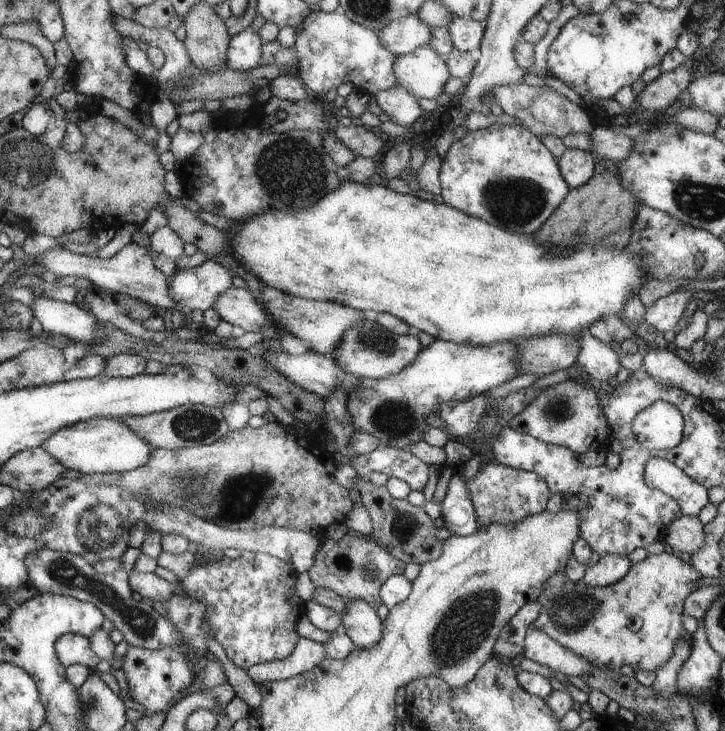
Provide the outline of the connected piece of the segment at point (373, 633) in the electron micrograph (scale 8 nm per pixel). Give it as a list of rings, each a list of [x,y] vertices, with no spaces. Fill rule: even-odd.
[[[348,601],[347,610],[341,616],[342,628],[345,634],[356,644],[356,648],[376,647],[383,638],[383,621],[378,617],[377,610],[363,601]]]

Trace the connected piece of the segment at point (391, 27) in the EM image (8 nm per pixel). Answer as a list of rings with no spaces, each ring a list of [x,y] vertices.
[[[416,15],[406,16],[383,27],[377,36],[394,55],[406,55],[416,48],[426,47],[435,27],[425,24]]]

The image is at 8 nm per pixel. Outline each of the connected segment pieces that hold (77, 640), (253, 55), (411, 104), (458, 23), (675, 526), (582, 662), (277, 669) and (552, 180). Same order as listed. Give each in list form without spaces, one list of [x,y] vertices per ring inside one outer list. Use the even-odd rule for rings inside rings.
[[[66,634],[57,641],[56,645],[58,657],[61,657],[64,666],[74,664],[85,665],[91,672],[96,670],[99,657],[91,648],[89,638],[76,634]]]
[[[252,27],[233,36],[227,53],[227,68],[240,73],[262,65],[262,40]]]
[[[400,84],[378,92],[372,97],[380,109],[390,118],[390,121],[398,125],[412,127],[425,114],[417,98],[408,93]]]
[[[455,18],[448,28],[457,52],[470,52],[480,48],[485,39],[487,20],[474,21],[468,18]]]
[[[678,516],[664,530],[661,540],[672,551],[690,557],[703,546],[705,540],[703,525],[698,517]]]
[[[529,627],[526,632],[526,644],[523,645],[524,656],[538,664],[546,665],[550,670],[556,670],[567,676],[580,676],[583,678],[588,673],[596,669],[606,669],[605,667],[596,667],[593,663],[588,662],[583,657],[573,654],[569,649],[557,644],[552,638],[548,637],[542,629],[537,627]]]
[[[300,637],[296,649],[285,660],[255,665],[247,671],[247,674],[256,685],[260,686],[313,670],[325,659],[327,659],[326,650],[321,643]]]
[[[497,123],[482,130],[468,132],[465,138],[450,146],[442,160],[441,195],[444,203],[510,233],[536,234],[561,207],[571,190],[560,173],[558,159],[536,134],[521,124],[504,126]]]

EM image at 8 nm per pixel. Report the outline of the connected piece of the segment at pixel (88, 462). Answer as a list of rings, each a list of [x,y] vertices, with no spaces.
[[[111,417],[89,419],[65,427],[40,447],[66,469],[78,471],[82,475],[119,474],[135,470],[151,460],[154,450],[148,441],[137,435],[128,425]]]

